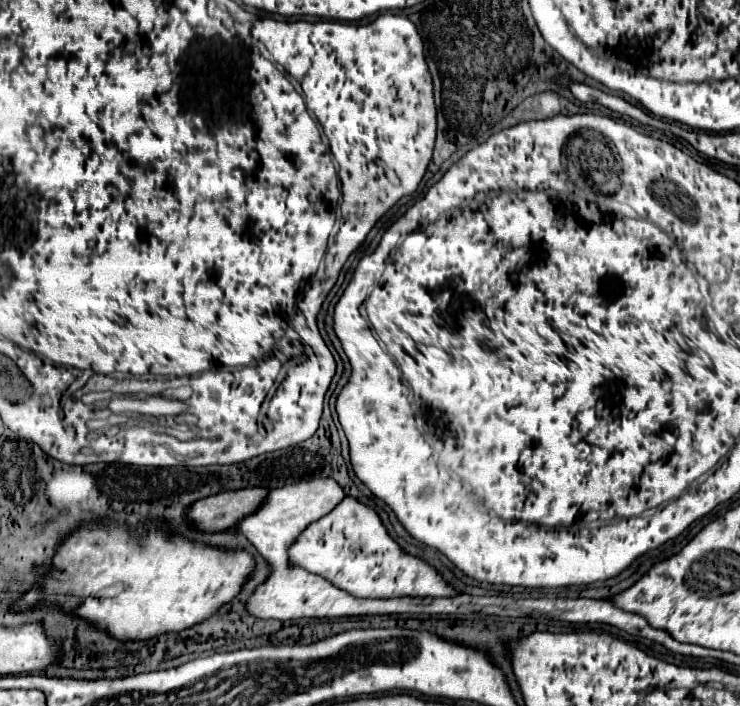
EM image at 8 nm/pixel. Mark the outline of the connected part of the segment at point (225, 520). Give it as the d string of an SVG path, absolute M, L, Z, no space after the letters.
M250 487L240 491L224 491L196 501L188 517L202 531L222 531L238 525L240 519L252 515L268 497L266 487Z

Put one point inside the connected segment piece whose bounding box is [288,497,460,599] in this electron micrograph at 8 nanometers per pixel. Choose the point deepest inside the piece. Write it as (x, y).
(350, 547)

